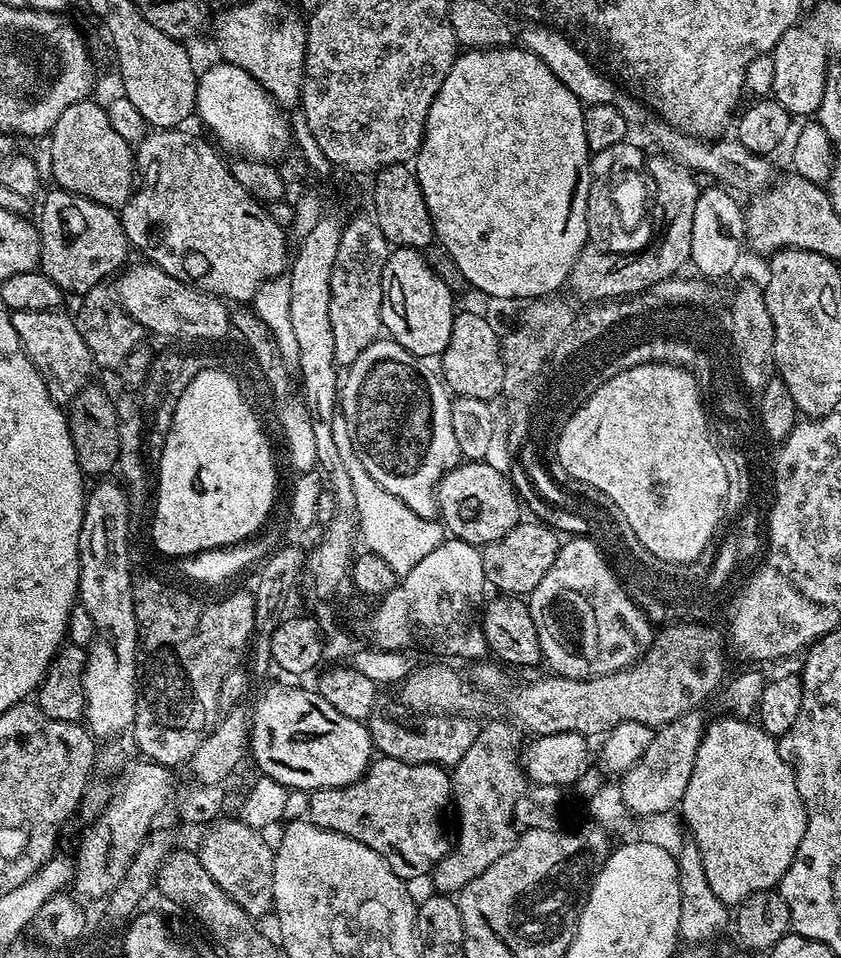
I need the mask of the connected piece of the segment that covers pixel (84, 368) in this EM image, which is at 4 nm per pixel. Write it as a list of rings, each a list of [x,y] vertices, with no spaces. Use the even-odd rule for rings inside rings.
[[[59,309],[54,311],[16,311],[12,313],[11,322],[23,344],[24,351],[31,358],[35,368],[42,374],[52,400],[58,405],[66,406],[84,387],[88,386],[96,363],[89,352],[89,347],[86,346],[86,342],[82,340],[82,336],[78,332],[75,319],[71,315],[66,316],[63,312]]]

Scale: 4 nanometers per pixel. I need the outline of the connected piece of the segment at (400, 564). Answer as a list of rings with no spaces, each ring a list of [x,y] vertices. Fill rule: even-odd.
[[[351,440],[348,448],[341,448],[342,460],[346,464],[346,472],[350,474],[354,495],[357,499],[358,518],[360,519],[359,539],[364,540],[363,547],[367,551],[378,554],[397,574],[414,570],[430,550],[434,550],[446,539],[446,529],[439,519],[427,520],[414,514],[402,498],[394,498],[390,490],[378,486],[374,478],[370,478],[366,466],[362,466],[362,458],[358,458],[356,447]]]

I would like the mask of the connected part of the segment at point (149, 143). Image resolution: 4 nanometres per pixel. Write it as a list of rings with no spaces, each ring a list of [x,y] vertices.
[[[152,130],[135,145],[138,187],[119,213],[128,243],[133,249],[149,248],[153,252],[151,263],[209,296],[219,296],[225,302],[251,301],[265,282],[285,275],[290,264],[289,233],[265,205],[238,186],[226,160],[224,164],[223,158],[206,141],[184,131]]]

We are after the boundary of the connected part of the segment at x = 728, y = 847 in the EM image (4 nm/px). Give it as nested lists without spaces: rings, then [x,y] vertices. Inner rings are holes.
[[[735,714],[724,716],[721,720],[716,720],[712,725],[703,729],[698,746],[698,754],[694,758],[694,770],[690,774],[690,782],[686,786],[686,794],[680,800],[678,805],[682,813],[683,823],[690,833],[691,839],[696,841],[698,850],[701,852],[702,864],[706,870],[706,879],[710,884],[714,894],[727,906],[741,904],[747,896],[755,892],[761,892],[767,888],[775,889],[781,878],[786,874],[786,870],[792,865],[794,854],[806,834],[806,822],[808,821],[808,812],[804,809],[804,800],[798,794],[796,777],[792,775],[792,765],[785,757],[780,755],[777,737],[771,736],[763,728],[747,719],[741,718]]]

